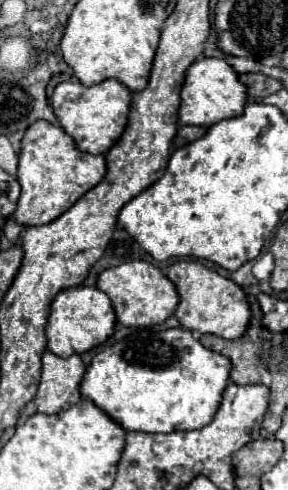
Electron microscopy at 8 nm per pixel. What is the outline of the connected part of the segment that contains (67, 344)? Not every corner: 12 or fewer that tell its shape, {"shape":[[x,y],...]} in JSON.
{"shape":[[96,286],[62,290],[46,326],[60,358],[114,334],[112,300]]}

